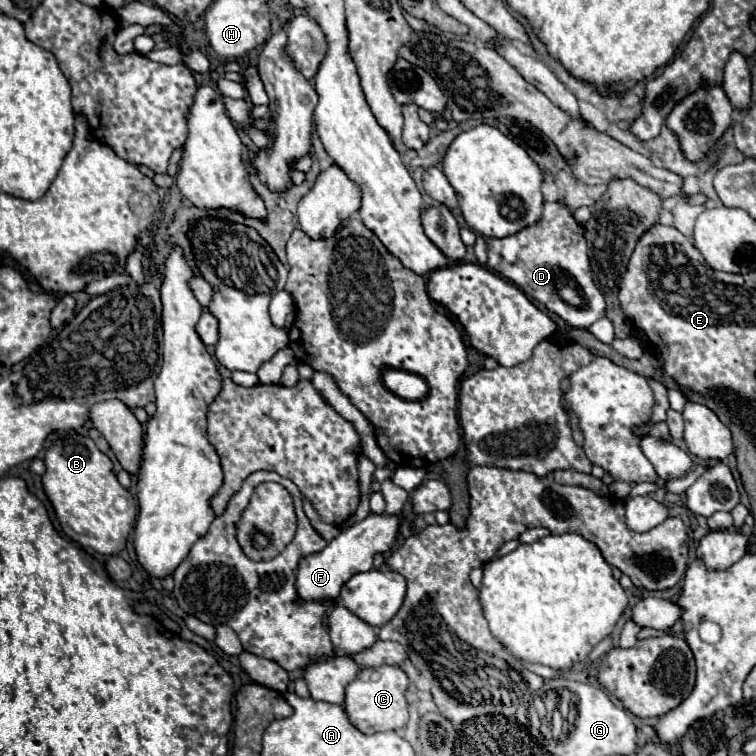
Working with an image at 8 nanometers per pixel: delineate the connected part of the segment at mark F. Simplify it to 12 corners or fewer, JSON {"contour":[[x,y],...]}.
{"contour":[[397,515],[341,531],[297,567],[297,601],[335,601],[393,547]]}

